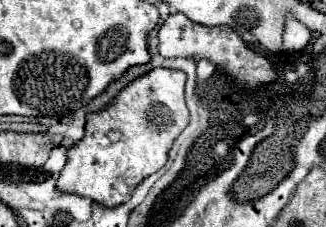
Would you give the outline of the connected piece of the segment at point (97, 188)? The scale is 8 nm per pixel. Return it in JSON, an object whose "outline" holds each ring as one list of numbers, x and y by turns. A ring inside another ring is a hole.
{"outline":[[153,68,129,82,103,110,87,114,87,134,69,148,57,188,87,196,103,206,127,202,143,178,165,166,173,140,189,126,191,114,185,104,185,80,187,74,183,70],[111,130,117,130,117,142,107,136]]}

